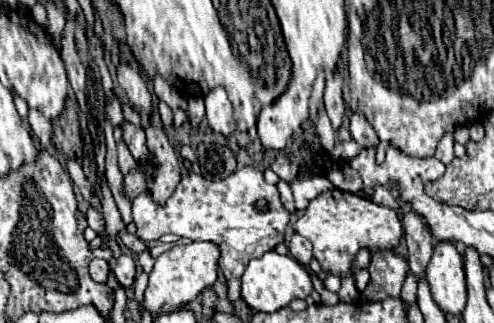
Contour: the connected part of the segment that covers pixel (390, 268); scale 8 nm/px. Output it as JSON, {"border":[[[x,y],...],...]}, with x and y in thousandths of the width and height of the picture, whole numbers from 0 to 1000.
{"border":[[[759,774],[743,836],[759,892],[759,929],[779,929],[787,916],[808,923],[812,885],[828,842],[828,817],[816,793],[800,786],[796,774]]]}

